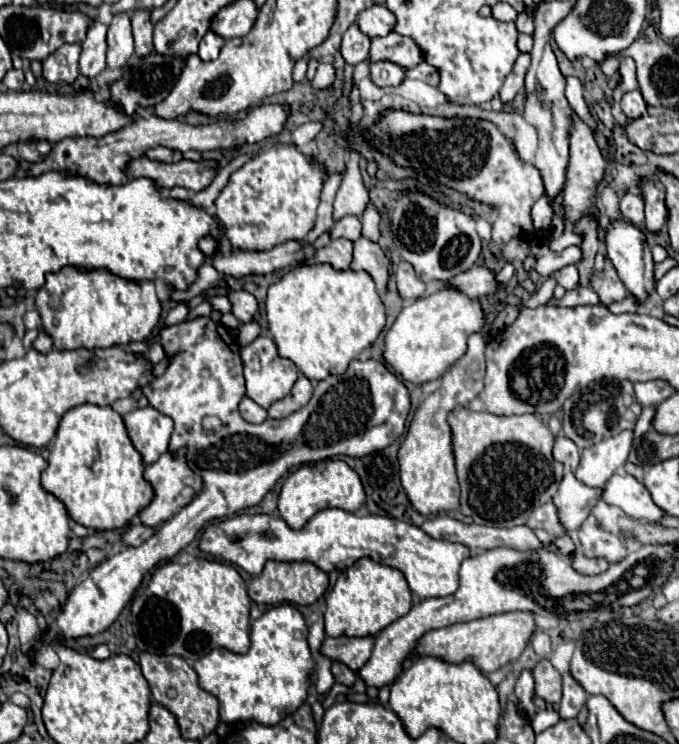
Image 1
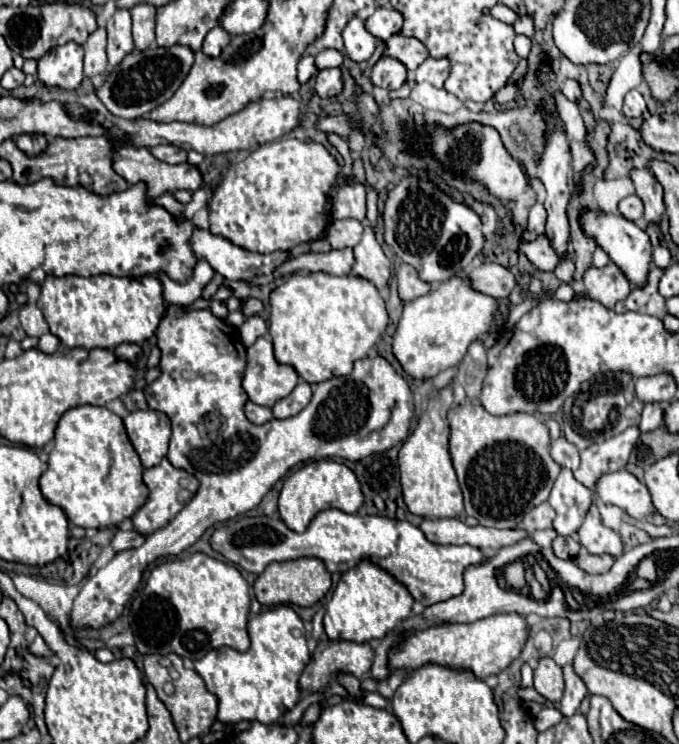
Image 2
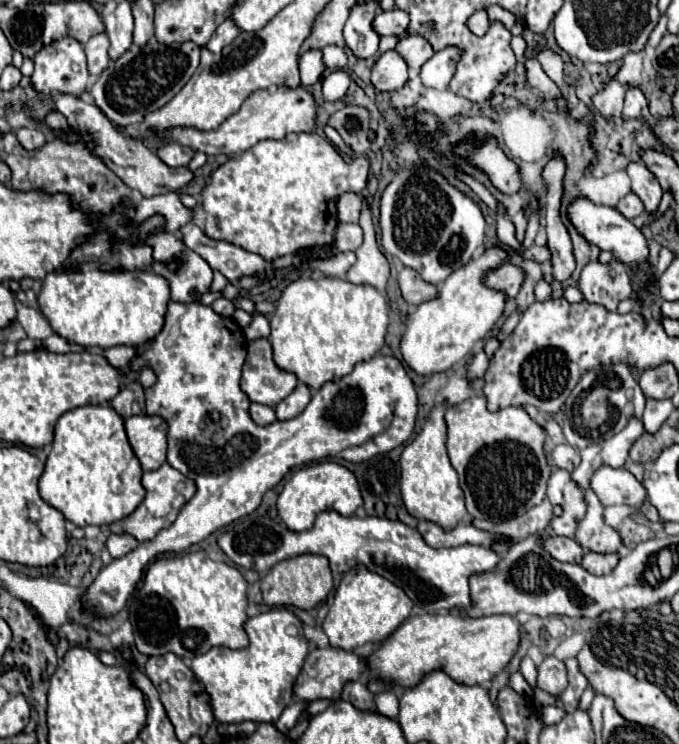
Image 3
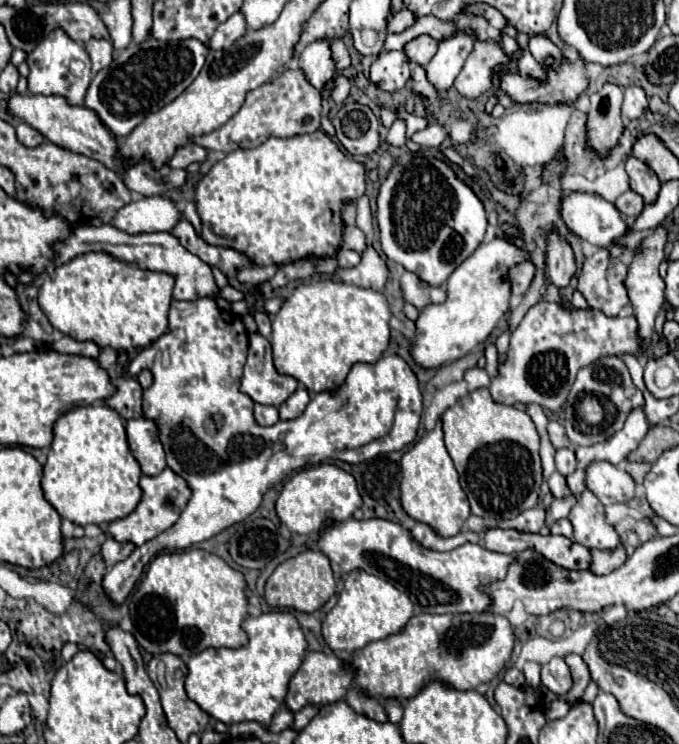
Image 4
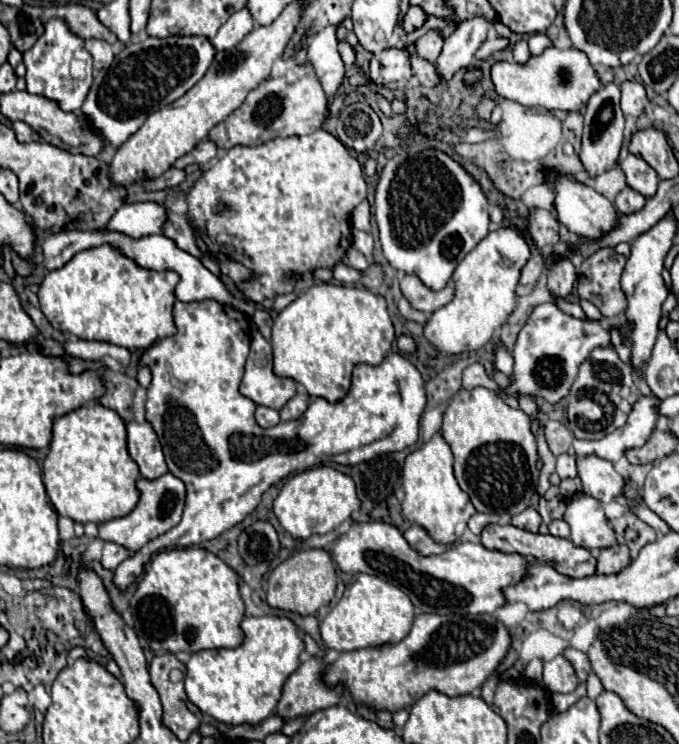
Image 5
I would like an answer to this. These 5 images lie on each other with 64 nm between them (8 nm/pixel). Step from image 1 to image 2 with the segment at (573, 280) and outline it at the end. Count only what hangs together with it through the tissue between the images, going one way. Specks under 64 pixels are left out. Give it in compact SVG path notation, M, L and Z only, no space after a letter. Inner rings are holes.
M566 258L566 260L562 260L562 262L556 266L554 274L556 274L556 278L558 278L560 282L572 284L572 274L574 274L574 260L572 260L572 258Z

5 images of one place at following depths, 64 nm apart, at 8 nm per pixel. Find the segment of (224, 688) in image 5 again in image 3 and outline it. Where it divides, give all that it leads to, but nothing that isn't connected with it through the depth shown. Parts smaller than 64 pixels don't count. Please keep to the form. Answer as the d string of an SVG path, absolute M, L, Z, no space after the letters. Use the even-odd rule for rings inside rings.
M274 608L254 618L248 618L244 630L250 646L242 650L212 648L192 660L194 678L210 696L214 718L230 722L276 722L282 710L292 702L292 684L308 654L308 640L302 632L302 622L286 608Z

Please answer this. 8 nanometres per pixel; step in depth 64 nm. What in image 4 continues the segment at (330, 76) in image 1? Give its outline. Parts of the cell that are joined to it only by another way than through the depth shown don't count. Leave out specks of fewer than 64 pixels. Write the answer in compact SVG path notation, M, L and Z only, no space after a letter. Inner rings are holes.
M336 76L334 82L332 82L332 90L330 91L331 99L336 104L342 104L348 98L350 89L350 82L344 76Z

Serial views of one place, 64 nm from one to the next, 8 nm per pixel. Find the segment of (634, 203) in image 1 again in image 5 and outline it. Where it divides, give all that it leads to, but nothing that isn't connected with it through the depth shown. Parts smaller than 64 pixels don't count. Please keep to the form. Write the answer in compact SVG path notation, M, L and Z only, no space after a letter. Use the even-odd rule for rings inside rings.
M624 188L618 196L616 196L616 208L620 214L632 214L632 212L638 212L640 208L644 208L644 202L646 198L640 196L640 192L632 190L632 188Z

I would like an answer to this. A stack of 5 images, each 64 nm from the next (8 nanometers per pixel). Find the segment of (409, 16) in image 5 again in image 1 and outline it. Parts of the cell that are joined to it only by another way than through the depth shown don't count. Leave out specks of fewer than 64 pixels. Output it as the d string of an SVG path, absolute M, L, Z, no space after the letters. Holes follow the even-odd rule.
M374 4L372 8L368 8L360 14L358 24L360 24L360 30L364 34L368 34L370 38L388 36L388 32L392 32L396 26L396 16L386 6Z

